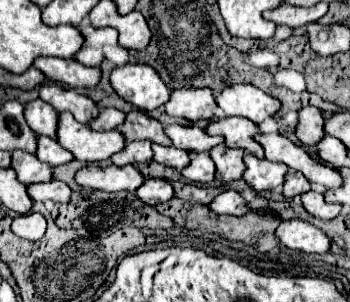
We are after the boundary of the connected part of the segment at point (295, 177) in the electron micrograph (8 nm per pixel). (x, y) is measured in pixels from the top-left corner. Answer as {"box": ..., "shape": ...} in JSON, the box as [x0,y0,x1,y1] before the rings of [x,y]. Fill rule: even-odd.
{"box":[282,170,310,198],"shape":[[[288,170],[286,178],[284,178],[284,190],[282,190],[282,194],[286,198],[294,198],[294,196],[300,196],[300,194],[304,194],[308,190],[310,190],[310,182],[304,178],[304,174]]]}

